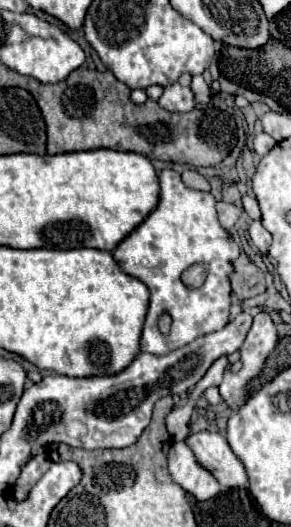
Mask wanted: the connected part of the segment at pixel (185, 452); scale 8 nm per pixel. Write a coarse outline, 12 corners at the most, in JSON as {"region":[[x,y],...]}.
{"region":[[183,441],[169,451],[175,483],[199,501],[221,491],[219,481]]}

